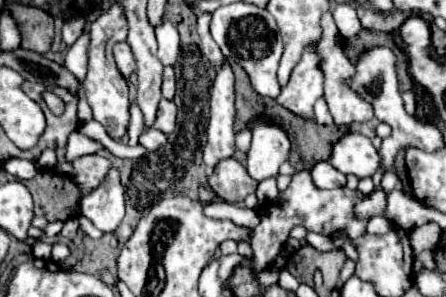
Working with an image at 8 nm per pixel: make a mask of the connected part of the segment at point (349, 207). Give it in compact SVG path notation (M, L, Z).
M309 171L295 173L291 185L279 193L277 201L259 209L261 221L253 229L253 237L251 237L255 267L259 267L259 271L263 271L263 269L269 269L271 263L275 263L275 257L281 253L283 243L287 241L287 235L295 225L303 225L305 229L323 233L323 235L331 235L331 231L335 231L335 229L345 229L351 239L361 237L365 233L367 221L357 221L353 217L353 205L361 199L363 199L363 195L359 191L349 191L345 187L341 187L341 189L315 187Z

